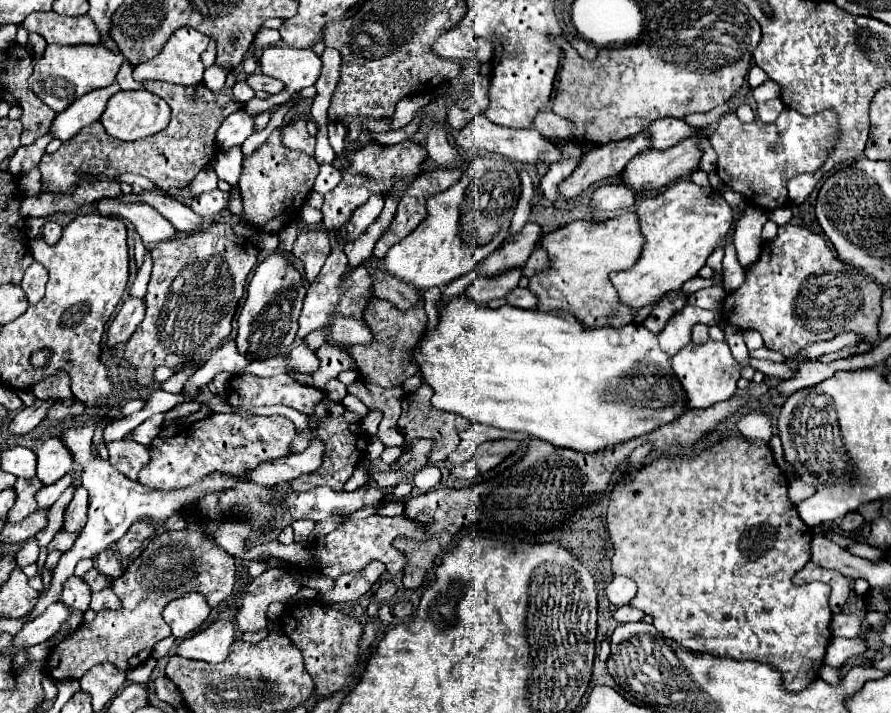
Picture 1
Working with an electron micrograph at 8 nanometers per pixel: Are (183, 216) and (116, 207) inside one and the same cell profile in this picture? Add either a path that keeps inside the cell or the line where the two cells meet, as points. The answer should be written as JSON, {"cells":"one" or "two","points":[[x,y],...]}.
{"cells":"two","points":[[119,199],[126,204],[140,201],[151,205],[166,220],[169,220],[170,224],[174,225],[179,235]]}

